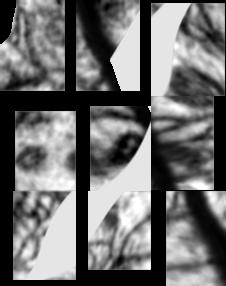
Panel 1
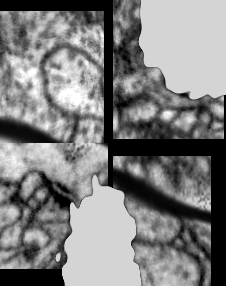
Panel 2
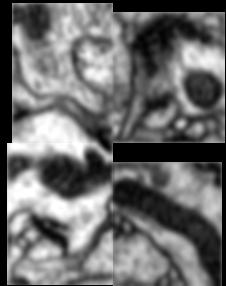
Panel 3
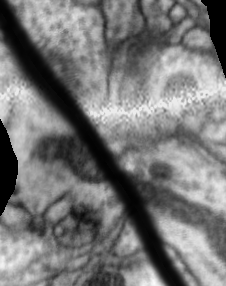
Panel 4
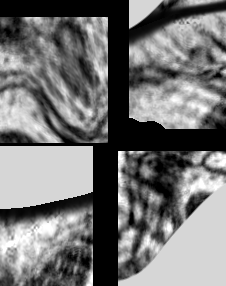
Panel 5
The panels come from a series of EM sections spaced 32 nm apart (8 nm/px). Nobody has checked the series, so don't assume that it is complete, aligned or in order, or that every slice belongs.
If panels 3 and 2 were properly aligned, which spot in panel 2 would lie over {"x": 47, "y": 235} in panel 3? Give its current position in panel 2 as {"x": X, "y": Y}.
{"x": 55, "y": 198}

